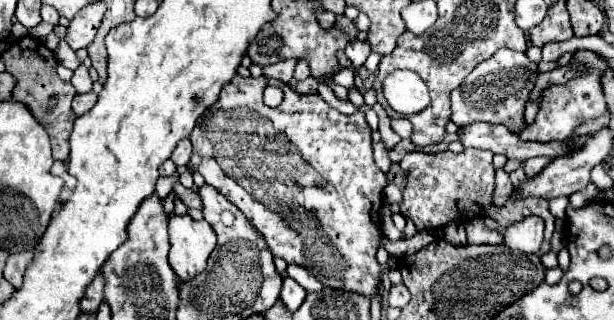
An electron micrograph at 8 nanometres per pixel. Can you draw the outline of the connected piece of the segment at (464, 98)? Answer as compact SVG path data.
M500 49L496 55L486 59L482 65L478 65L464 81L462 87L454 89L450 93L450 121L454 121L458 127L474 121L486 121L486 123L502 123L510 131L518 129L518 123L522 123L524 117L524 105L530 99L530 91L534 87L534 81L538 77L538 63L530 61L526 53Z

